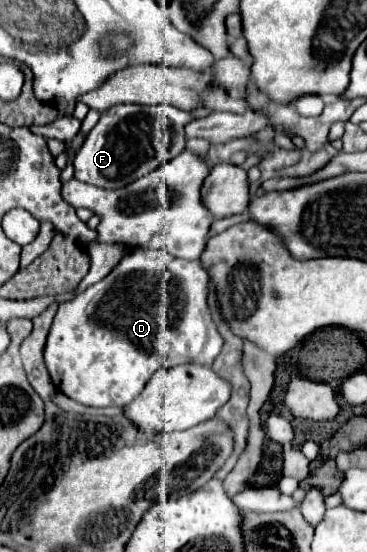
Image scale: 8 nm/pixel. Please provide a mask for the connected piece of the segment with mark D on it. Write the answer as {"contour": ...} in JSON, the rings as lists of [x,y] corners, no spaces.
{"contour":[[[153,249],[127,251],[103,281],[59,305],[45,345],[45,363],[55,387],[81,405],[115,407],[133,401],[143,391],[151,375],[161,367],[175,367],[183,363],[211,365],[221,351],[223,337],[211,319],[207,295],[209,275],[201,261],[185,261],[169,255],[167,251]]]}

